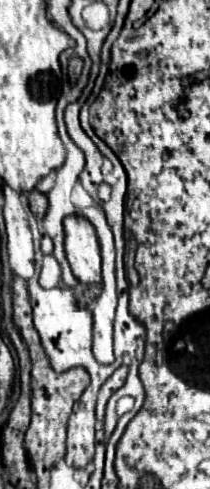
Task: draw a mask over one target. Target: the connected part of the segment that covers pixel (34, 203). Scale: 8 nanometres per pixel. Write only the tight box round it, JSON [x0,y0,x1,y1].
[29,191,47,219]

